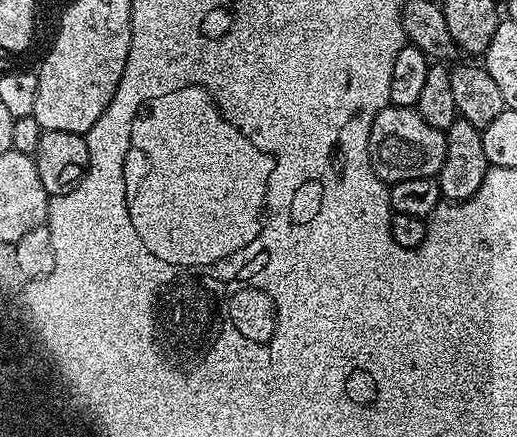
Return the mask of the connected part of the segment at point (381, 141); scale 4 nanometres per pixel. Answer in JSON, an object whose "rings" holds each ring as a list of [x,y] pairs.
{"rings":[[[391,104],[384,108],[378,108],[369,122],[369,162],[375,175],[386,183],[436,177],[447,155],[444,132],[426,123],[416,108]]]}

